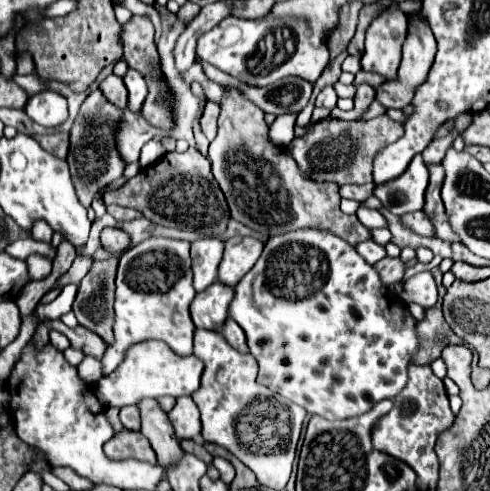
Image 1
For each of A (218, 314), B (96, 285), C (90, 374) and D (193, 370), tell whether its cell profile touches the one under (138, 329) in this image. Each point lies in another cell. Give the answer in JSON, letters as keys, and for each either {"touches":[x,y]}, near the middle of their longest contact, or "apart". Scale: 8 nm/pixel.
{"A":{"touches":[190,312]},"B":{"touches":[113,305]},"C":{"touches":[101,368]},"D":{"touches":[146,340]}}

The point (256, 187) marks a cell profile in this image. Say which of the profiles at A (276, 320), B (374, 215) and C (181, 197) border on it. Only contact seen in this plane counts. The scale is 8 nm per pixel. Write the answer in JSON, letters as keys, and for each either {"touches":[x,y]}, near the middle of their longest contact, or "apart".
{"A":{"touches":[316,229]},"B":{"touches":[361,222]},"C":{"touches":[219,187]}}

